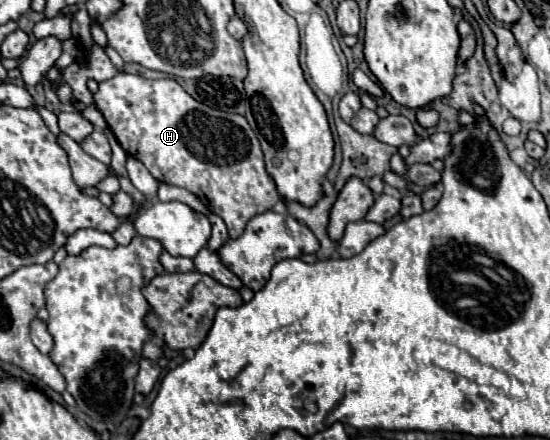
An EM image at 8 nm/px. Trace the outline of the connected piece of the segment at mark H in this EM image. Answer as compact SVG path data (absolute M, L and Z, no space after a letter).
M119 73L113 79L99 83L99 89L93 97L125 153L143 161L157 181L183 187L197 195L211 213L225 221L231 239L243 233L245 223L253 215L273 209L273 205L281 199L271 175L265 169L259 139L243 115L225 113L195 101L173 79L145 79L131 73Z

